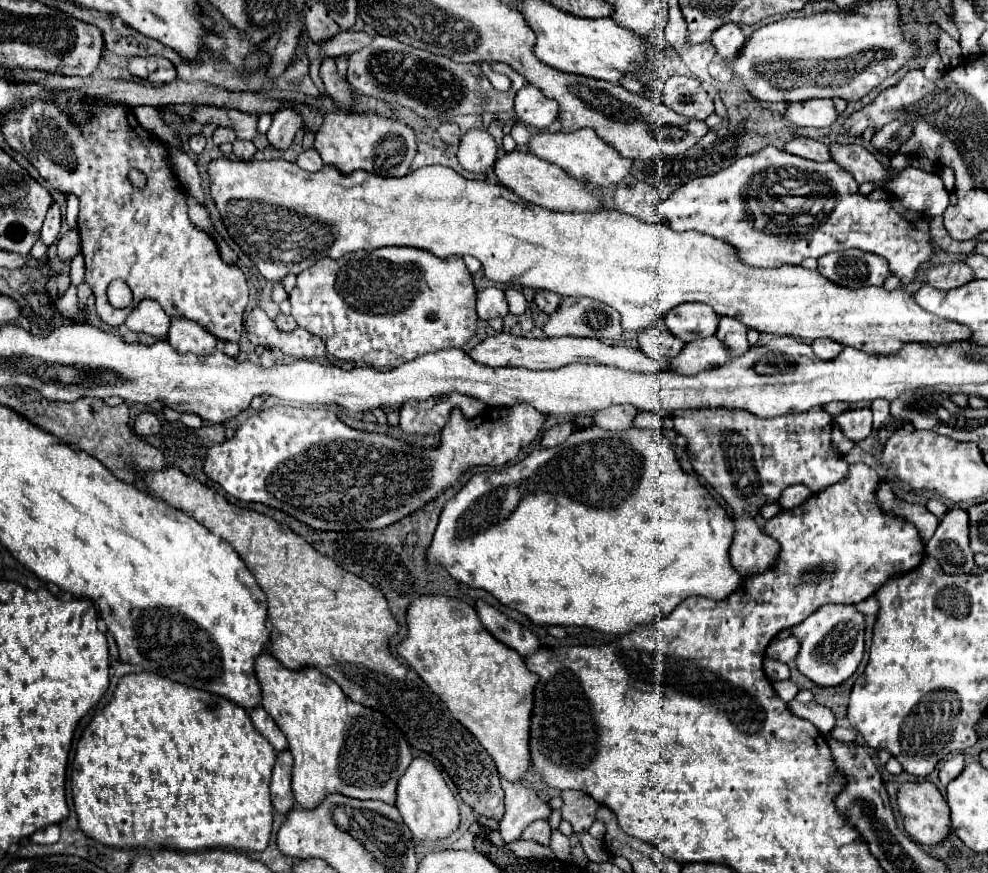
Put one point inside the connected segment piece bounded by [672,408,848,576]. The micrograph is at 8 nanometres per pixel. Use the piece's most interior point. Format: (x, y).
(749, 461)

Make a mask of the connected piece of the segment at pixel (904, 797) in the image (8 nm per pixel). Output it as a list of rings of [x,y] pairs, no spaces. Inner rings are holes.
[[[906,782],[900,786],[898,792],[898,806],[900,814],[904,818],[904,828],[906,832],[920,844],[942,844],[948,840],[950,830],[952,830],[952,820],[950,820],[950,808],[948,802],[942,798],[938,788],[932,782]]]

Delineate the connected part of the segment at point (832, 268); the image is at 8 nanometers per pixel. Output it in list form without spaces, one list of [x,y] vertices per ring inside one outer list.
[[[844,250],[840,254],[826,254],[818,260],[818,272],[830,282],[846,288],[882,286],[888,276],[888,266],[876,254],[862,250]]]

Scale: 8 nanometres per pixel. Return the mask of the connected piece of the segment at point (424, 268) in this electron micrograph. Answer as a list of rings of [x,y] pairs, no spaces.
[[[406,246],[350,252],[338,260],[320,258],[298,276],[296,288],[290,292],[290,302],[298,326],[320,336],[328,354],[336,360],[350,360],[376,370],[396,368],[438,348],[464,348],[478,324],[474,280],[464,260],[458,256],[438,258],[426,250]]]

